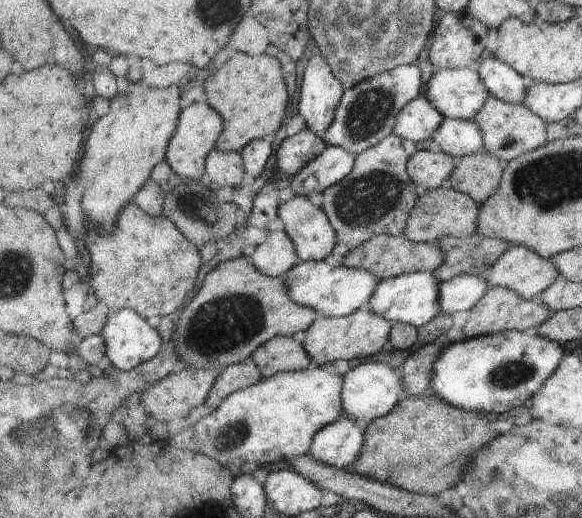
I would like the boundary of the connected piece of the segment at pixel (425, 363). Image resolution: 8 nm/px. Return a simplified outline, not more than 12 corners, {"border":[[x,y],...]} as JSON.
{"border":[[448,340],[424,345],[399,369],[411,396],[431,394],[432,367]]}

